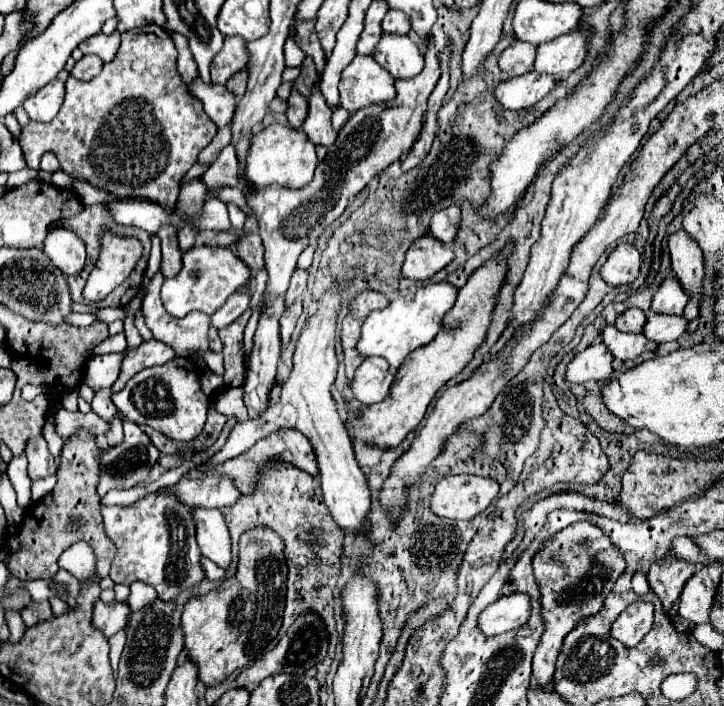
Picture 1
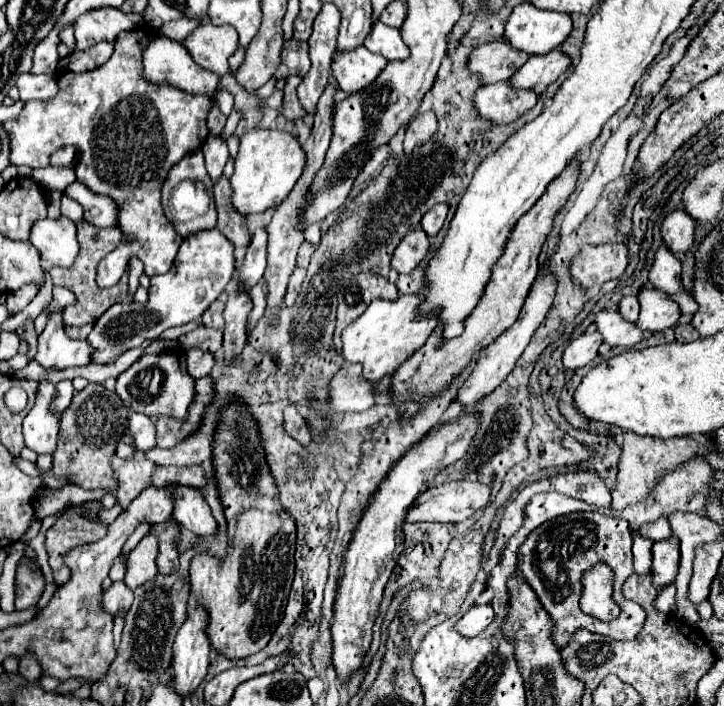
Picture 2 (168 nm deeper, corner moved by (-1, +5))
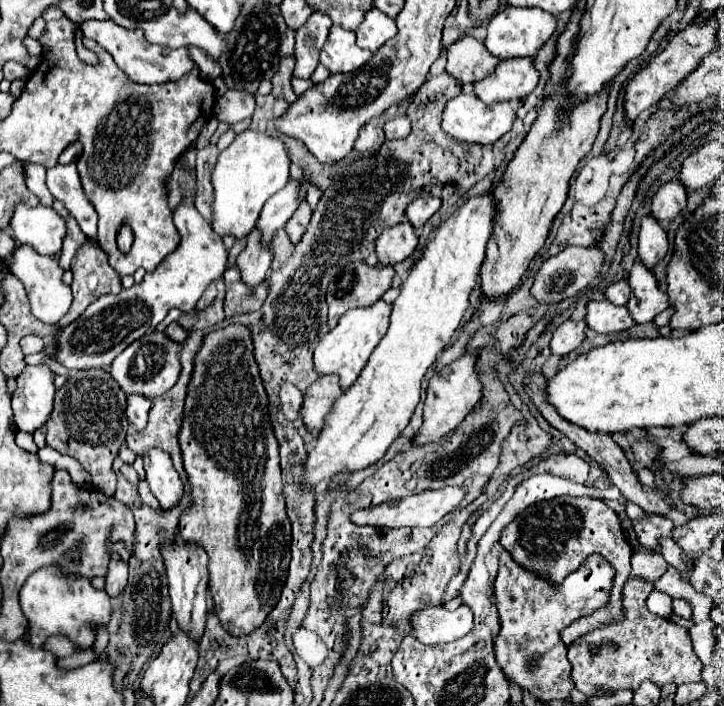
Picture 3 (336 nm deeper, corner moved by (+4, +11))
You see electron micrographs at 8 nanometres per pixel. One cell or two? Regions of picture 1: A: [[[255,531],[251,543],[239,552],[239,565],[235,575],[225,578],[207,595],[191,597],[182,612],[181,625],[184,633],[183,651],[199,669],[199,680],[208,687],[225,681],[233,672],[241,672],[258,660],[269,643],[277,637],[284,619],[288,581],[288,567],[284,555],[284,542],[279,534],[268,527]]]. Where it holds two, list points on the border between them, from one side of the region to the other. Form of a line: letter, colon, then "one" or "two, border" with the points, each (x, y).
A: one

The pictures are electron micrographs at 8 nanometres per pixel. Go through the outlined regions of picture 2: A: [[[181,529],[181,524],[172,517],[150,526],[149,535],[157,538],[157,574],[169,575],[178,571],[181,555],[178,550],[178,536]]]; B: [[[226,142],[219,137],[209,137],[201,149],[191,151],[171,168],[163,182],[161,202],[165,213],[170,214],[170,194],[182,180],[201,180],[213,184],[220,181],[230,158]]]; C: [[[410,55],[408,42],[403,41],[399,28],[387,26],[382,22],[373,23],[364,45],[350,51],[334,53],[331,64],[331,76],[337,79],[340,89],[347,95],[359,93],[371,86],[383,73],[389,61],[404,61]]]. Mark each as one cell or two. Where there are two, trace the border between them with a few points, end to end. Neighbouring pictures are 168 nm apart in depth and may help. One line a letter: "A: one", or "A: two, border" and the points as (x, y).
A: one
B: two, border (201, 149), (204, 167), (210, 181)
C: two, border (362, 45), (373, 53), (383, 55), (389, 60)

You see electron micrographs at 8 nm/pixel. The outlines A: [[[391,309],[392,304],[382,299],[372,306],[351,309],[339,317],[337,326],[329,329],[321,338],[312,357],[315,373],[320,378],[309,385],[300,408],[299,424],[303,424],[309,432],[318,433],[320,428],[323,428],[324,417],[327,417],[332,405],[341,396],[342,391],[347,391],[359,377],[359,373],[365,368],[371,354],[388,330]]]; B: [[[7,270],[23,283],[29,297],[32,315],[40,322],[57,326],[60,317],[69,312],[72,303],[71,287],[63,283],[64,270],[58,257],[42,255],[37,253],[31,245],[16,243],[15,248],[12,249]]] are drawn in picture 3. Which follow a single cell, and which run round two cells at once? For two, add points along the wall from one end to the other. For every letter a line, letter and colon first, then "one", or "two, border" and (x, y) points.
A: two, border (319, 376), (335, 374), (338, 377), (339, 387), (342, 390)
B: one

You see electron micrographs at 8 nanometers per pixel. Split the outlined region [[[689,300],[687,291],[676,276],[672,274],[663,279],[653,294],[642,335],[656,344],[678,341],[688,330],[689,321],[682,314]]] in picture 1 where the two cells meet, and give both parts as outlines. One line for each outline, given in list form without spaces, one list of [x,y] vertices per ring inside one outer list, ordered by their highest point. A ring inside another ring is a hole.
[[[673,274],[663,279],[663,283],[653,294],[651,310],[660,314],[682,315],[689,304],[689,295],[682,283]]]
[[[650,310],[646,317],[642,335],[656,344],[678,341],[688,330],[689,321],[682,315],[660,314]]]

